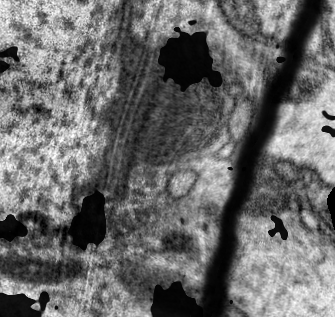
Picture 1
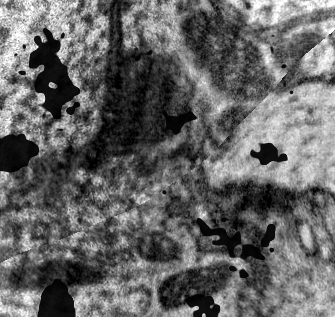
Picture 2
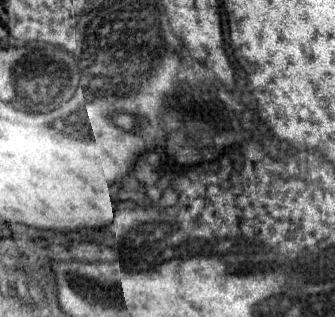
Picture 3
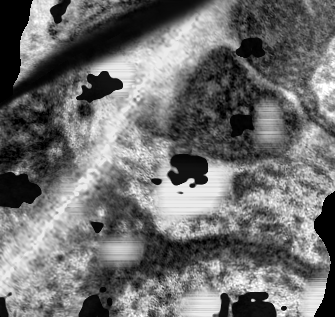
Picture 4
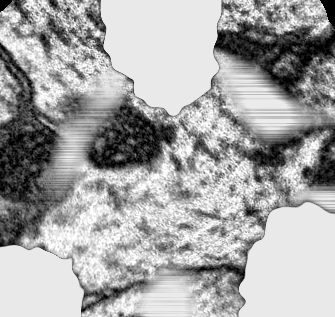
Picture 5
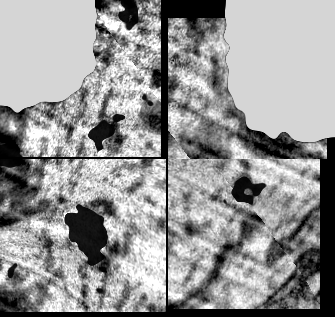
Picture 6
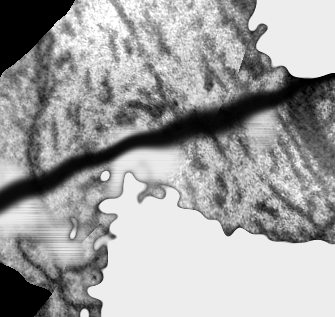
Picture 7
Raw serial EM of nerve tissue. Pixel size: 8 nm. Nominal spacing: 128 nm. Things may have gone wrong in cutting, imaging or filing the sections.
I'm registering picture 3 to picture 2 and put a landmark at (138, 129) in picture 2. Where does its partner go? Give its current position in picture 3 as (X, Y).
(209, 120)

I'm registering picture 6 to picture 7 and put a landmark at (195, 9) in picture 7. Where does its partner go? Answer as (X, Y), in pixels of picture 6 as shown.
(26, 242)

